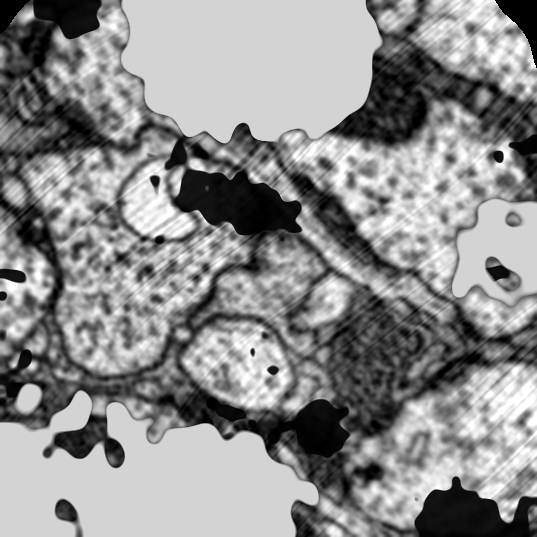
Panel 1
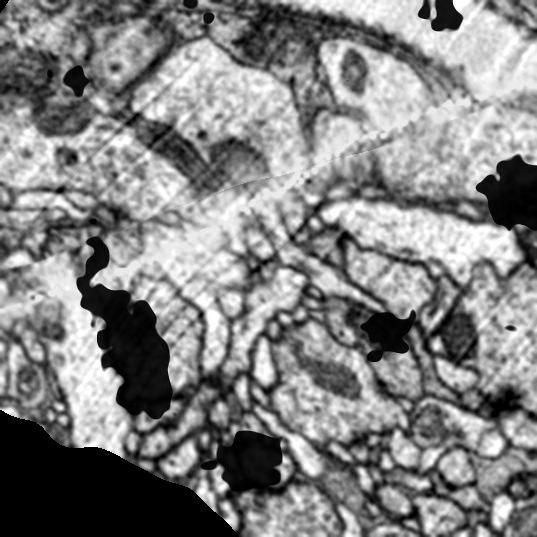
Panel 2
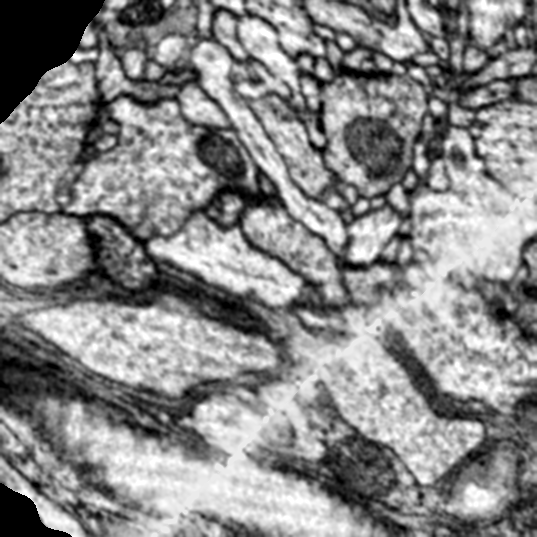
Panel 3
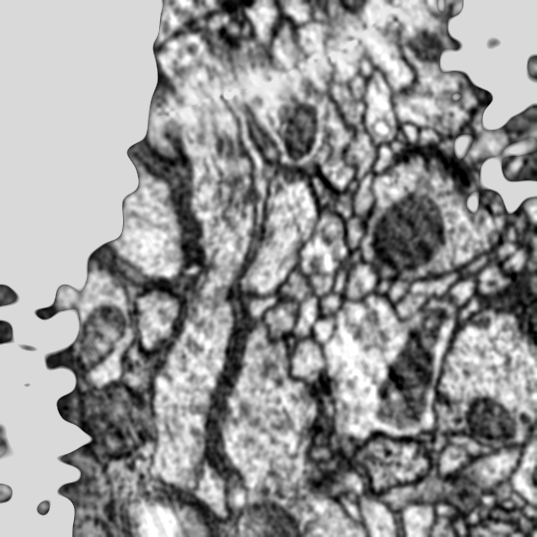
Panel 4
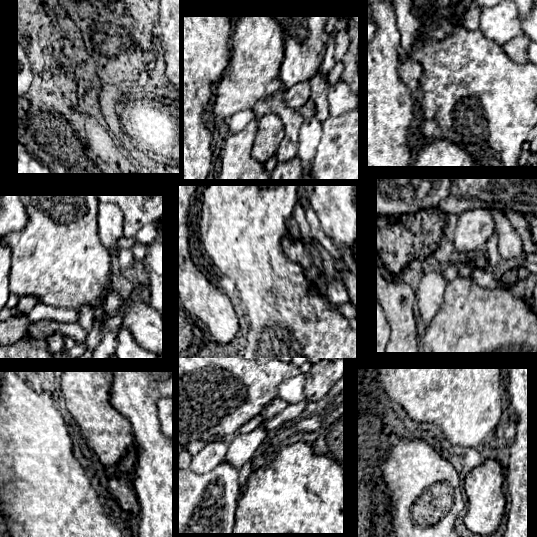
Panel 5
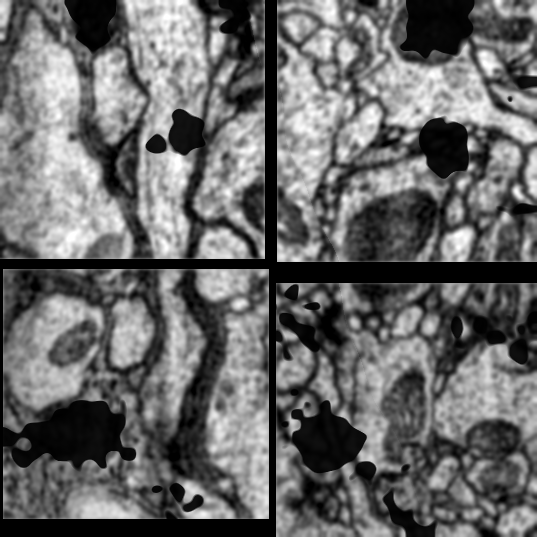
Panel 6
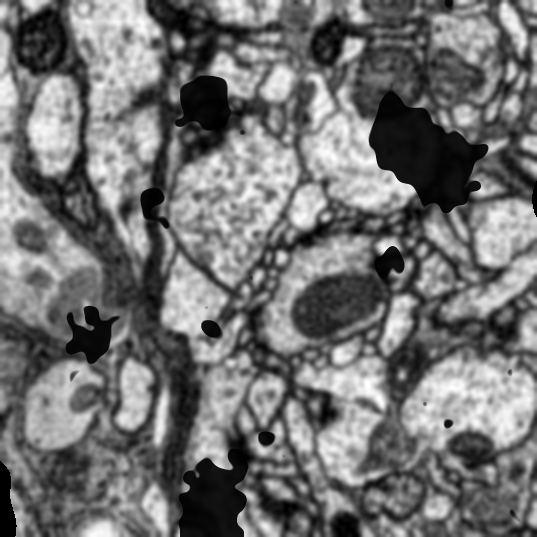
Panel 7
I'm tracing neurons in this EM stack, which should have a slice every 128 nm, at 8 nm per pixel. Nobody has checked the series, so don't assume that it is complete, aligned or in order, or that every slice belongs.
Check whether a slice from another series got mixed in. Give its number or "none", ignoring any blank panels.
1

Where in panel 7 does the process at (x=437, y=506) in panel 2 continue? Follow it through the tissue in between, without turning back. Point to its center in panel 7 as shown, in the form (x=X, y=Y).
(x=466, y=117)

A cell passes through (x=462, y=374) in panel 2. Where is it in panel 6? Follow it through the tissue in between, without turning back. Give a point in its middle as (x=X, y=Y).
(x=321, y=45)

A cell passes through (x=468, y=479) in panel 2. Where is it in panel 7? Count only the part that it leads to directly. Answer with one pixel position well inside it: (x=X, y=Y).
(x=310, y=201)

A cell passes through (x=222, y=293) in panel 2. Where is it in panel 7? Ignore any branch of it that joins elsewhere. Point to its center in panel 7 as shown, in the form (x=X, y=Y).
(x=344, y=353)

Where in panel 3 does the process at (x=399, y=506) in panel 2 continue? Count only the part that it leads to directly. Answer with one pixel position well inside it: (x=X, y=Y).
(x=400, y=44)

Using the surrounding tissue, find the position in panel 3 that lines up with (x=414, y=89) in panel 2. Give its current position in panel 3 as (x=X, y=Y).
(x=193, y=414)

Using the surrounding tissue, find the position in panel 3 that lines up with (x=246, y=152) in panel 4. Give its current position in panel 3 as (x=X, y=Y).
(x=202, y=239)

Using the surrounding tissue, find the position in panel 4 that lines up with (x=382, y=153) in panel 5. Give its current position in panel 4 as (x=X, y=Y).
(x=232, y=214)

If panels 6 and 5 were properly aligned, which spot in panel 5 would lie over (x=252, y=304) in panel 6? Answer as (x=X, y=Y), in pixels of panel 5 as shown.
(x=244, y=125)

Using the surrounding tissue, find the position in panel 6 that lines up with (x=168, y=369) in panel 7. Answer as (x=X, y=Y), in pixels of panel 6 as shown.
(x=165, y=312)

